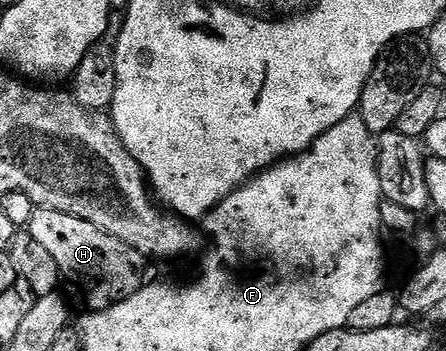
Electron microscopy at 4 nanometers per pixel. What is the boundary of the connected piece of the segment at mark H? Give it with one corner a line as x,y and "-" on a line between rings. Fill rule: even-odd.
37,206
26,230
52,255
54,262
58,262
61,277
84,291
85,309
89,313
104,311
130,298
146,283
146,258
141,252
126,246
126,242
114,238
106,230
82,218
74,218
74,214

